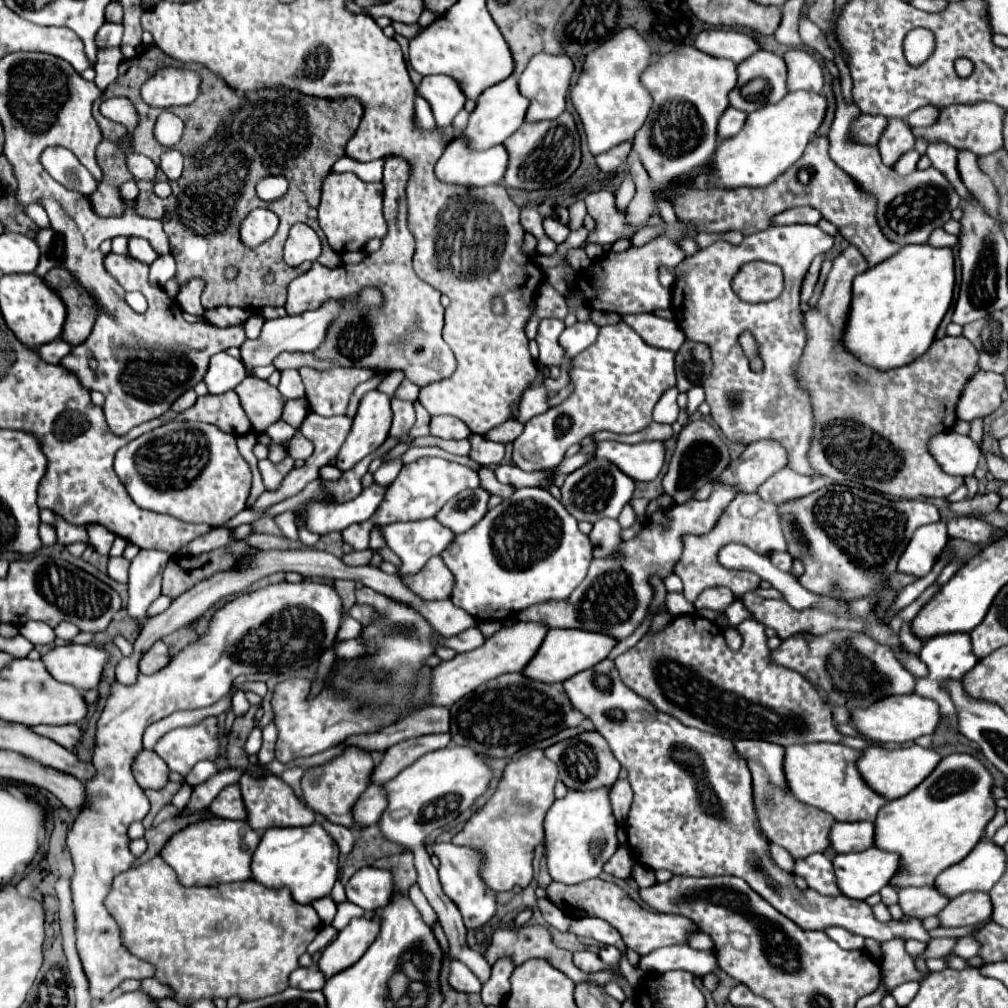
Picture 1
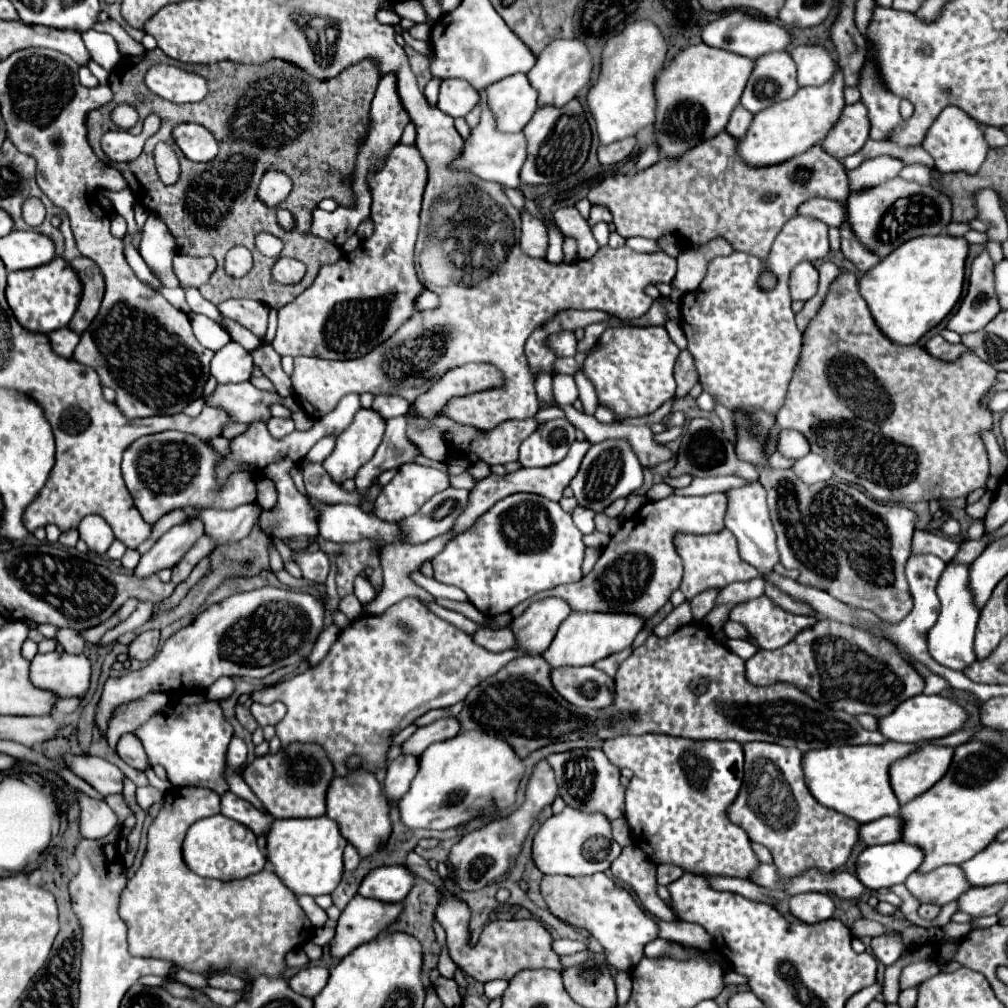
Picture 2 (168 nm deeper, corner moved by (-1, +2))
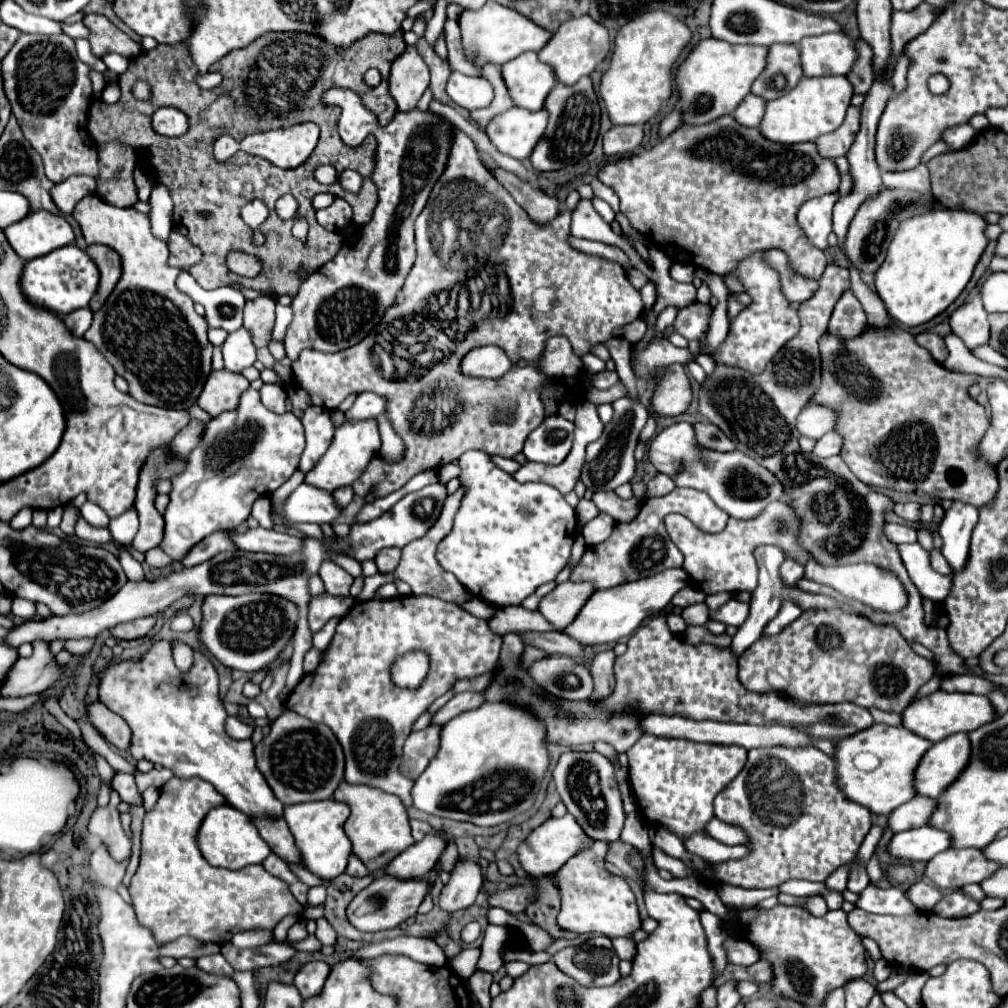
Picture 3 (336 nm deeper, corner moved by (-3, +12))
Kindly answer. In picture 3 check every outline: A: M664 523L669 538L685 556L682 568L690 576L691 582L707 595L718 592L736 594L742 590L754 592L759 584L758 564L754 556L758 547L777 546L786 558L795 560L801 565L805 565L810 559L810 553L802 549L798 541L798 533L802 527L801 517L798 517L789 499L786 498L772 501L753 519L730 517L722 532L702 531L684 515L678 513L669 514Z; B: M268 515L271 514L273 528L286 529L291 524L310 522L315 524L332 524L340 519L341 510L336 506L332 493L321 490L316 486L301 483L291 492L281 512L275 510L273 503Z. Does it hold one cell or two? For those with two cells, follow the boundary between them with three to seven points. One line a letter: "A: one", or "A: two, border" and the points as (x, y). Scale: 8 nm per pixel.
A: one
B: one

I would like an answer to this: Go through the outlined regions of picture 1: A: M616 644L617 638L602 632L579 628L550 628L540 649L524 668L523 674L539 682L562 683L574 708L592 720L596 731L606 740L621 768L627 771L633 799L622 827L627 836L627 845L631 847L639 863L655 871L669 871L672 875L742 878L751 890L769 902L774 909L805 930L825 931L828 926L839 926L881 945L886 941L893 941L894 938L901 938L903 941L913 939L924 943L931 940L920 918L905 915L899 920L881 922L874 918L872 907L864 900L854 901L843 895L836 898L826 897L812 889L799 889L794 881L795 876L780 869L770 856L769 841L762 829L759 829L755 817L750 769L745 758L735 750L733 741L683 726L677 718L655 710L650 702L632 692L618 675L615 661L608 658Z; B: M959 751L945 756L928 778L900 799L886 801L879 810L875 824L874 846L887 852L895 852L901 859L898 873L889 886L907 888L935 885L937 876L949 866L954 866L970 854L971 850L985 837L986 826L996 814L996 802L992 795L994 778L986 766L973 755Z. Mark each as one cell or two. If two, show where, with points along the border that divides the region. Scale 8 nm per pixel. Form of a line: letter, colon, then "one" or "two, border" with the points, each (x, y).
A: two, border (607, 657), (583, 669), (560, 682)
B: one

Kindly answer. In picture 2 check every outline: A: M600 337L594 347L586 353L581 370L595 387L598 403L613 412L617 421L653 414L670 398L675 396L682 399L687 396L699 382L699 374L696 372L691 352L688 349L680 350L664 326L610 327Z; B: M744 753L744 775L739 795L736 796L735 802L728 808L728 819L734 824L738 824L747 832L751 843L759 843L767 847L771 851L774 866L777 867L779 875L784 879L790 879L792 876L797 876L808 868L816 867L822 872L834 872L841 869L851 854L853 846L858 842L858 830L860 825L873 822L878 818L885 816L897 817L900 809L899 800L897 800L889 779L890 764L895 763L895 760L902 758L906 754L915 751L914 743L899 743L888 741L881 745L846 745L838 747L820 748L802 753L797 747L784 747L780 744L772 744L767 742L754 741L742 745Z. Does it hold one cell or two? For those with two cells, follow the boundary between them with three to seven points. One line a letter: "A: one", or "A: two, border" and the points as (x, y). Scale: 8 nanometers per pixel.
A: two, border (680, 350), (673, 367), (675, 395)
B: two, border (803, 753), (801, 769), (804, 783), (810, 793), (822, 805), (844, 813), (860, 824)

